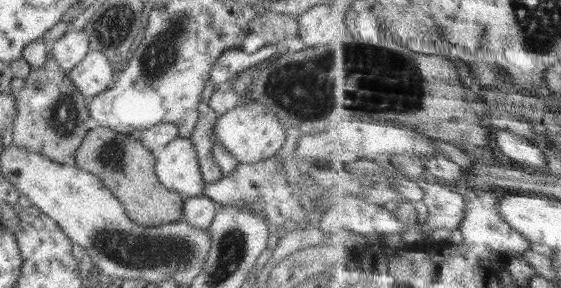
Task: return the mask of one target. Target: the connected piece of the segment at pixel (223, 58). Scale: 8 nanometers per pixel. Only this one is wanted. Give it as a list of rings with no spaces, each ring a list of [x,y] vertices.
[[[265,45],[260,50],[247,54],[242,49],[226,50],[217,58],[217,61],[210,69],[210,80],[219,87],[228,87],[229,82],[236,78],[246,68],[256,66],[258,62],[271,59],[277,54],[276,45]]]

